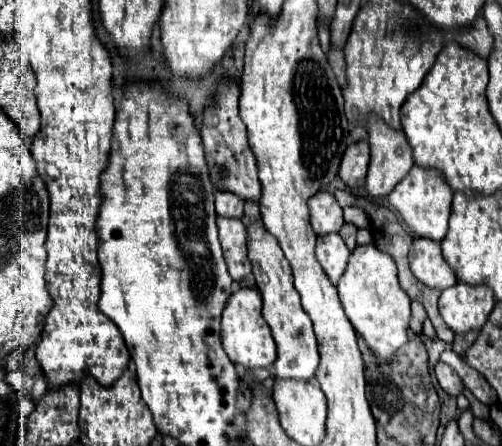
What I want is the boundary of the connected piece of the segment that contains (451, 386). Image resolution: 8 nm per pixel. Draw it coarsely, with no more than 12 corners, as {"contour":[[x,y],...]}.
{"contour":[[435,363],[435,377],[449,395],[463,383],[447,363]]}

